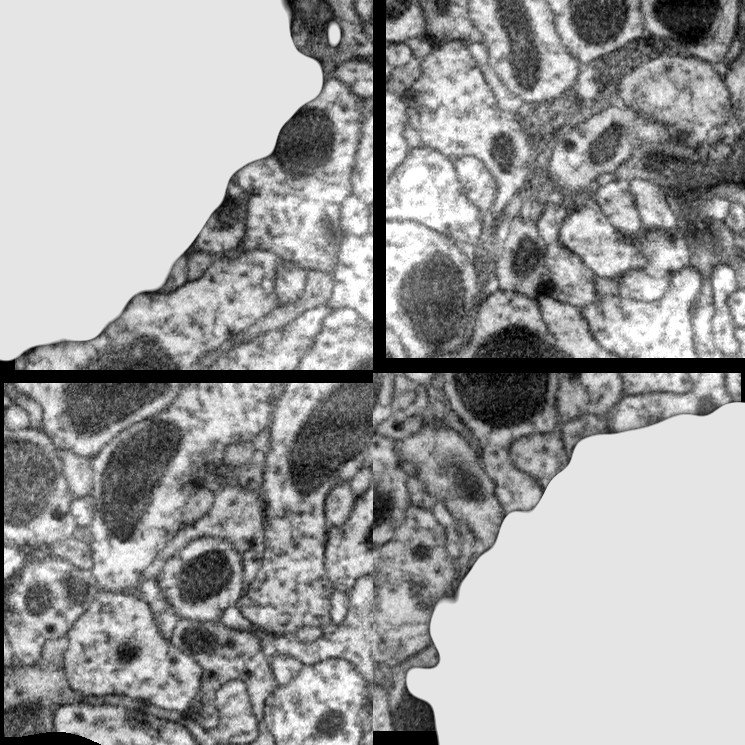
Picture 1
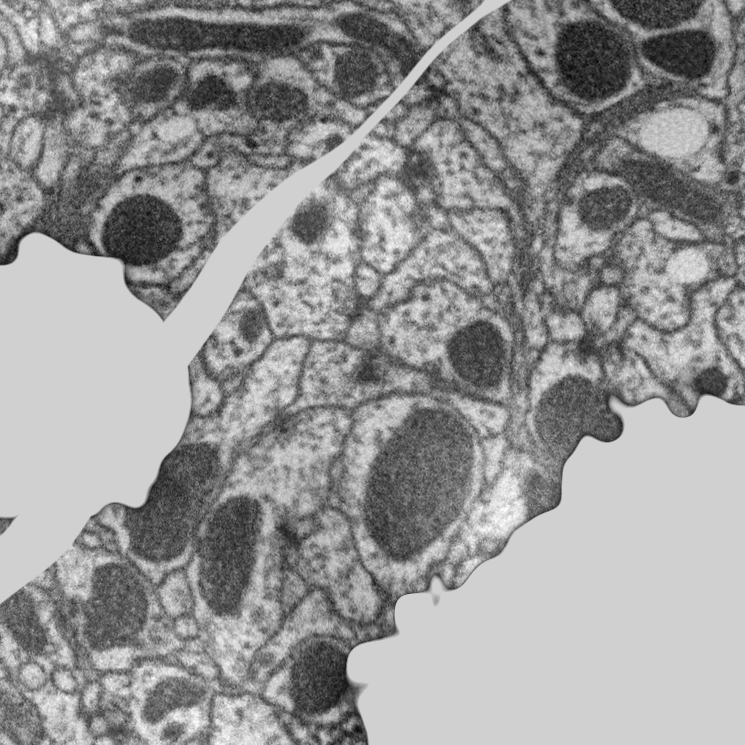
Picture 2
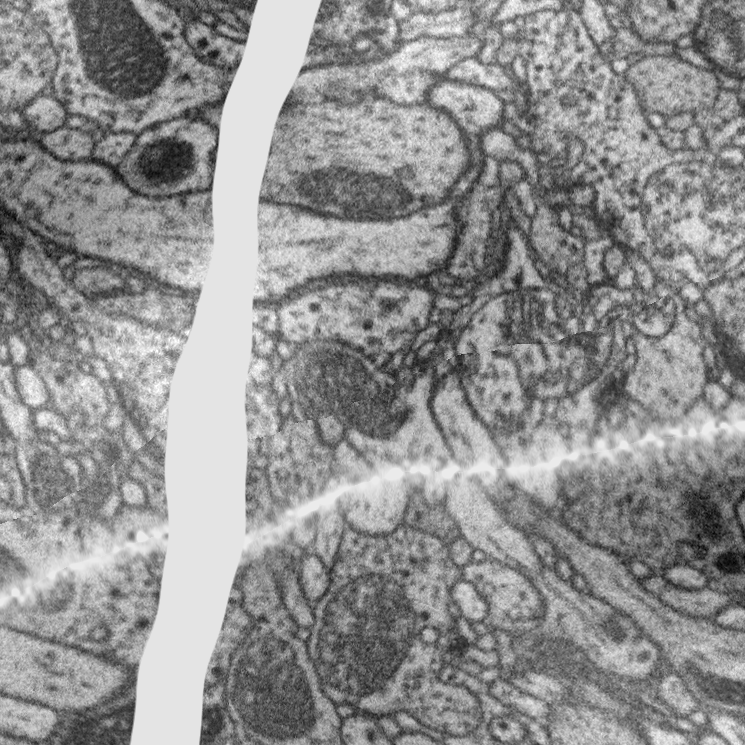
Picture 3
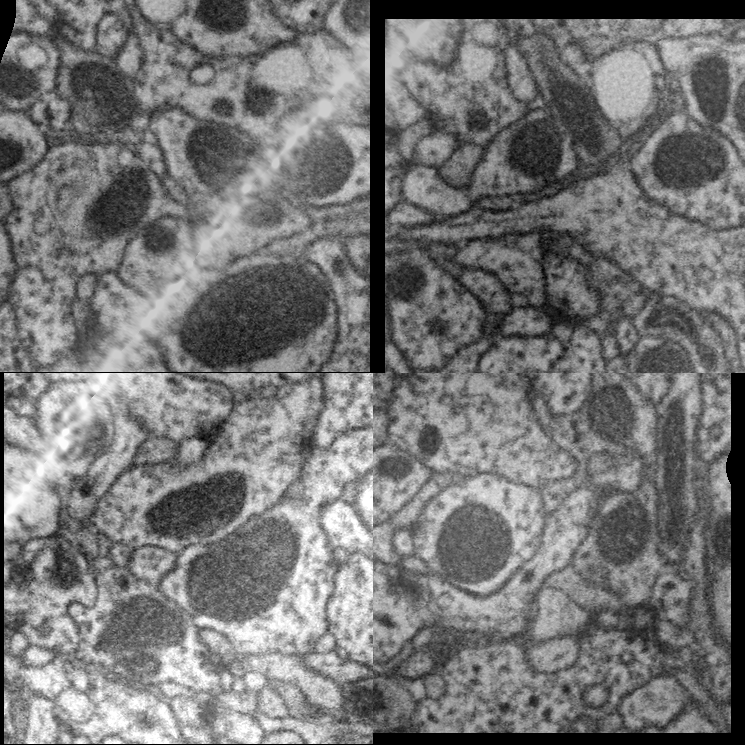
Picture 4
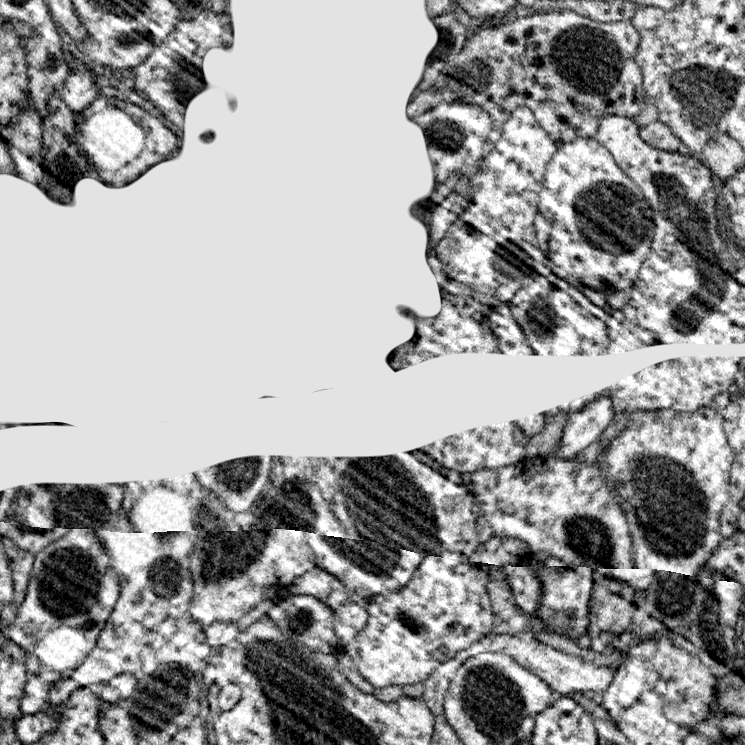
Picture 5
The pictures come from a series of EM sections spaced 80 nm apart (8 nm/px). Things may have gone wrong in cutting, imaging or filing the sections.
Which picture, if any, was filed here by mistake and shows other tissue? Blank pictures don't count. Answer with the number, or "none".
3

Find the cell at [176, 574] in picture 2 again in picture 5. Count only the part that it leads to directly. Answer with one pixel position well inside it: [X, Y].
[612, 605]

